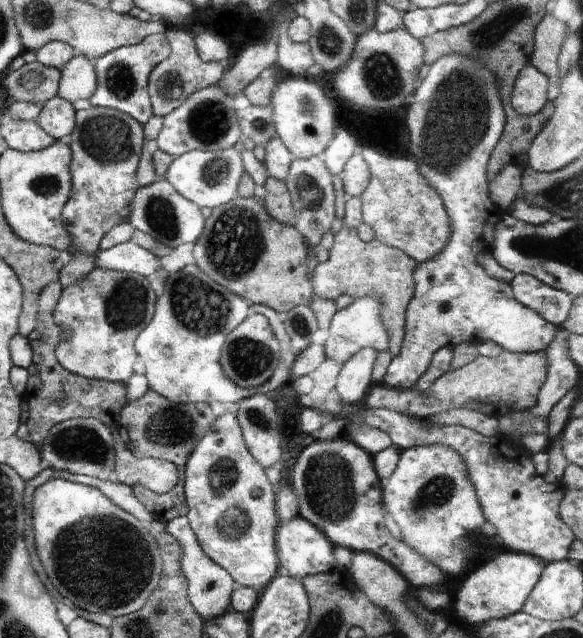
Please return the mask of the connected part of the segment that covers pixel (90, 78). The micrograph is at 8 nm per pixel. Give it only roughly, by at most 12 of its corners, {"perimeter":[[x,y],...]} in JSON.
{"perimeter":[[74,55],[61,70],[57,95],[73,104],[97,86],[94,63]]}

